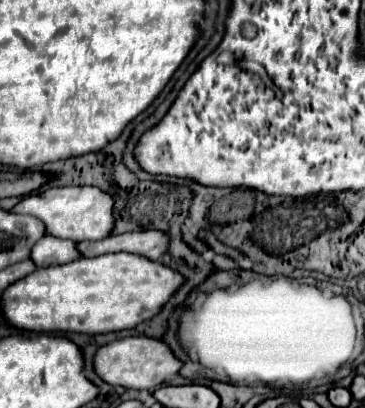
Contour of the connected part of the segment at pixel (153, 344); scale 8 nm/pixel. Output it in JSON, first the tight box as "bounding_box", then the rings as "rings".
{"bounding_box":[94,337,182,389],"rings":[[[124,337],[108,345],[102,345],[94,355],[94,371],[108,385],[120,385],[124,389],[152,389],[160,387],[168,379],[178,375],[182,361],[178,361],[168,345],[160,339],[148,337]]]}

